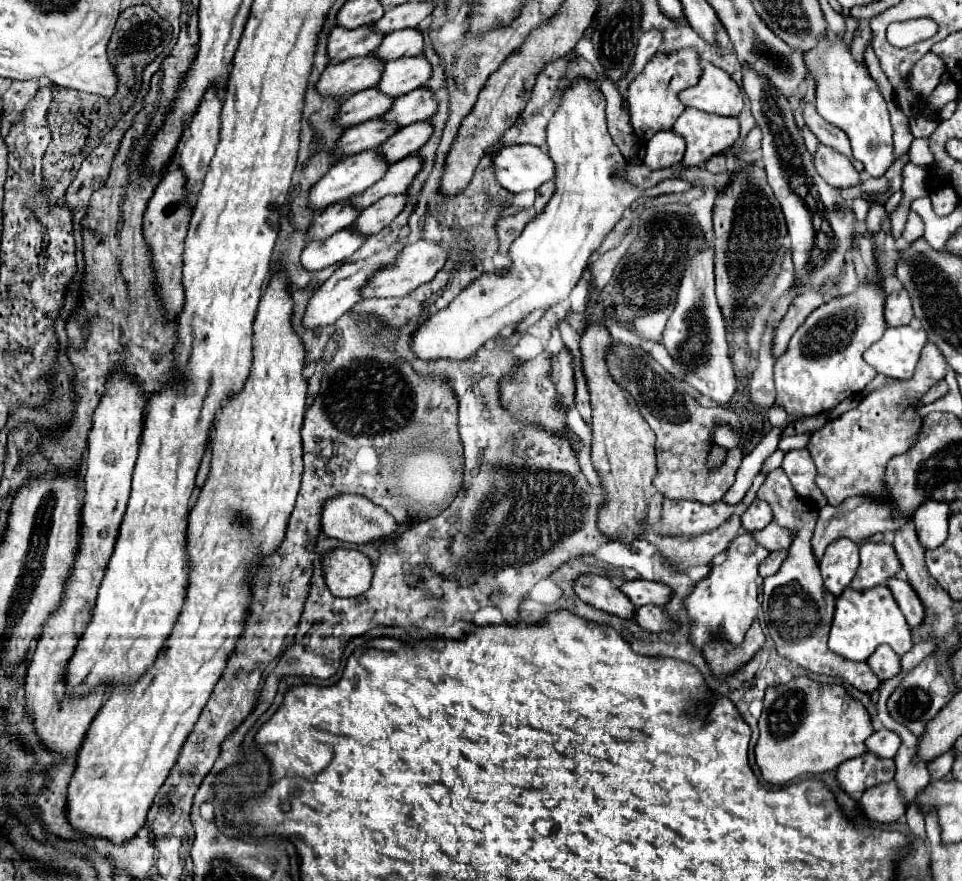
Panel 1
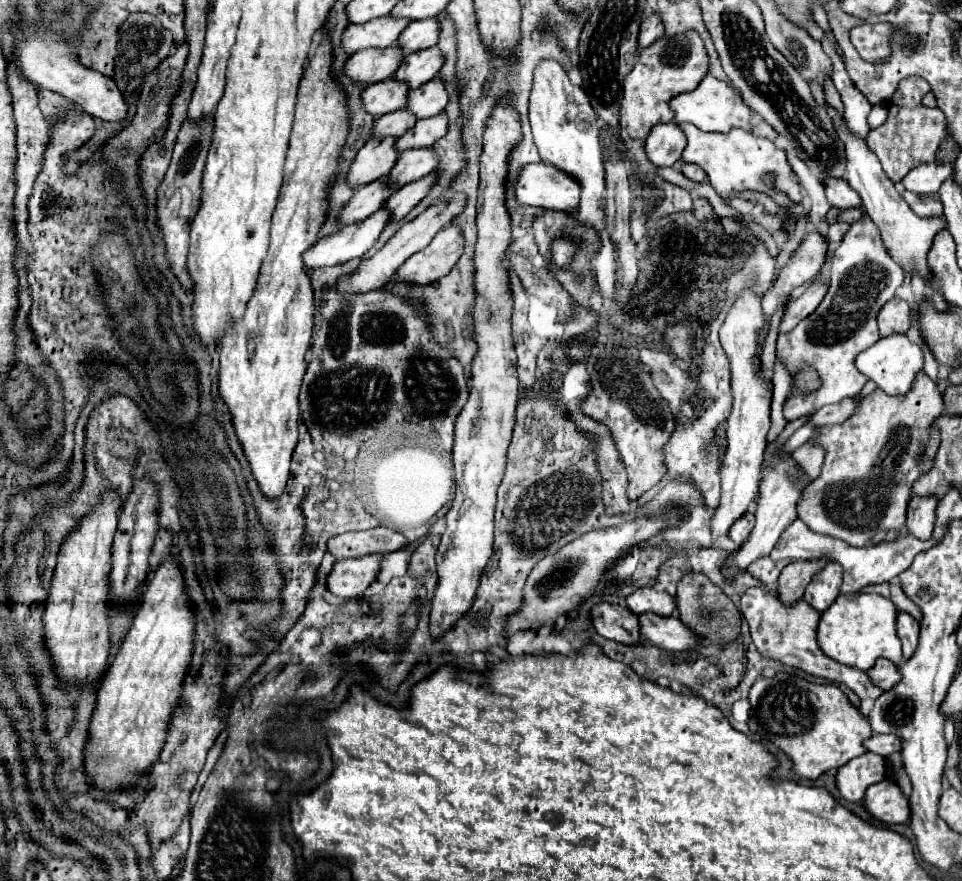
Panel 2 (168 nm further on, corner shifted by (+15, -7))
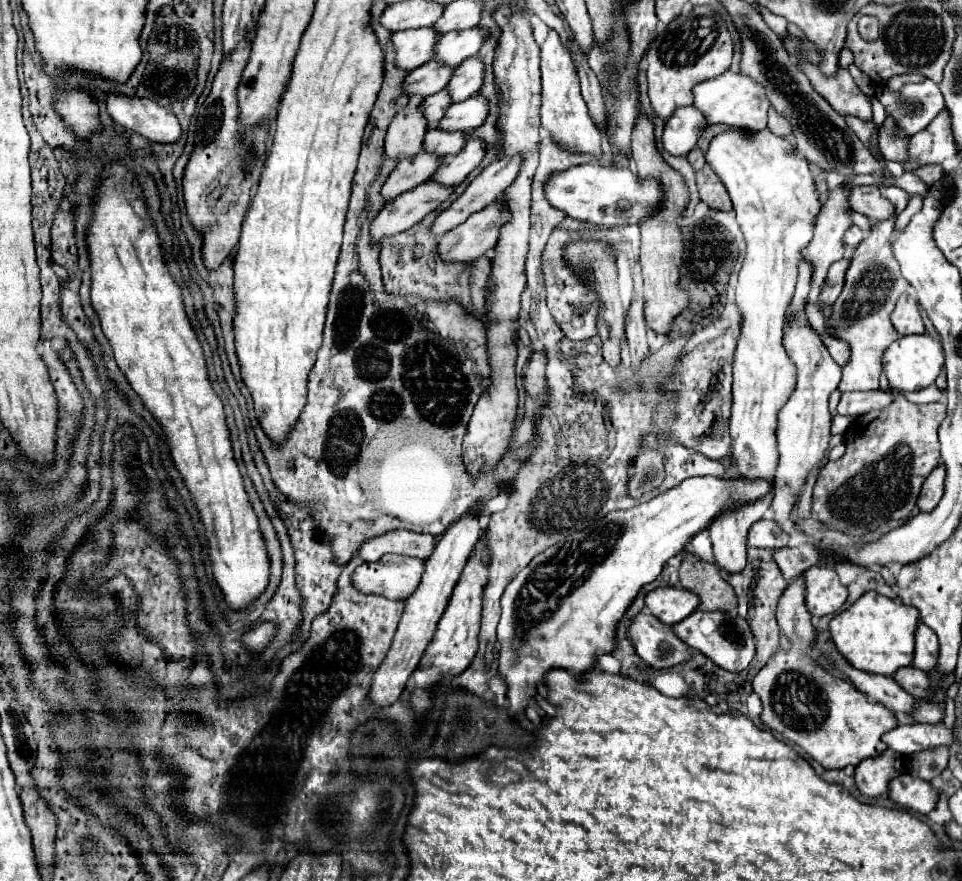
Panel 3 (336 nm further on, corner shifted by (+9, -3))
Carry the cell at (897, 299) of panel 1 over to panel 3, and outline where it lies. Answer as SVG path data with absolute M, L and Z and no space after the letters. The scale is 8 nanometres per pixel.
M902 294L898 298L896 310L892 312L892 324L900 336L924 334L926 332L920 310L918 310L918 302L912 294Z

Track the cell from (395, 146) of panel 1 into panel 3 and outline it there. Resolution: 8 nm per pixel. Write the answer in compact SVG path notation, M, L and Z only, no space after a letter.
M472 96L464 102L456 102L448 108L446 116L442 118L442 122L438 124L438 128L446 128L448 130L462 130L462 132L468 132L468 130L474 130L474 128L480 128L484 124L484 120L488 118L488 100L484 96Z

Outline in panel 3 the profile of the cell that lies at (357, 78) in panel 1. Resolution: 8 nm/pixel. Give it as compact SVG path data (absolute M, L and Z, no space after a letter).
M432 28L418 30L402 30L392 34L392 42L396 46L396 64L406 70L414 70L432 60L436 52L436 42L440 34Z

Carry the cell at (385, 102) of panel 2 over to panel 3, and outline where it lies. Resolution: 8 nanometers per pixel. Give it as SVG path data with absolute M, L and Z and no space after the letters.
M430 60L430 62L418 66L416 70L412 70L412 74L408 74L408 78L404 82L404 92L408 96L426 98L426 96L446 88L452 74L454 74L454 66L442 64L438 60Z

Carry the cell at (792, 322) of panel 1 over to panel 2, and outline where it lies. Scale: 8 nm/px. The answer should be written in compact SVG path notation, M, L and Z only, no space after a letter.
M816 282L816 284L812 284L800 298L796 298L794 302L790 302L790 304L786 304L786 310L784 310L784 314L782 314L782 320L780 320L780 332L788 332L788 330L792 330L800 320L804 320L806 316L810 316L816 308L818 308L818 304L822 302L822 298L826 296L826 290L828 290L828 286L826 284L820 284L820 282Z

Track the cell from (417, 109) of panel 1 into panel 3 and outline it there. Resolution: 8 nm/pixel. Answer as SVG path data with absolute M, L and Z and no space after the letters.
M476 56L464 60L456 68L456 72L454 72L454 76L452 76L450 84L448 84L450 96L454 96L454 102L468 100L470 96L480 92L480 88L484 84L484 74L486 74L484 70L486 70L484 62L480 58L476 58Z

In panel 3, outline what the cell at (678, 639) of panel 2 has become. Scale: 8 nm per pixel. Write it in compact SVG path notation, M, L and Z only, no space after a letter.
M696 610L690 618L682 620L680 624L674 626L674 632L678 638L682 638L692 650L702 652L708 656L714 664L728 672L742 672L748 668L756 654L756 638L750 630L748 620L738 616L736 612L702 612Z

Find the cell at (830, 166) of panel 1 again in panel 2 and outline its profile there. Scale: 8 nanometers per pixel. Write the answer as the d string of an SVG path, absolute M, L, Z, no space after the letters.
M826 178L824 188L826 188L828 202L832 206L836 206L836 208L860 206L860 196L848 186L846 180L842 180L842 178Z

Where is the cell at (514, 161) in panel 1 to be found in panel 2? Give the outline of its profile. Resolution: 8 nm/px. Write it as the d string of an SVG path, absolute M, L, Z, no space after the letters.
M526 164L520 168L514 180L516 200L528 206L542 206L550 210L576 208L580 188L572 184L572 176L556 172L546 164Z

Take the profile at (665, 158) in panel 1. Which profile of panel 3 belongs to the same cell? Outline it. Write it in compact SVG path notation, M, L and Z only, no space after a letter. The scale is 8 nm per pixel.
M696 106L678 108L666 122L662 144L674 156L686 156L698 142L700 134L708 126L708 120Z

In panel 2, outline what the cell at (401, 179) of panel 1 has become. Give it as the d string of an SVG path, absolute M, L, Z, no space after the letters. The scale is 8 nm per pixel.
M418 148L418 150L406 150L396 160L394 168L388 174L388 188L402 188L404 184L412 180L420 180L428 176L436 168L436 154L432 148Z

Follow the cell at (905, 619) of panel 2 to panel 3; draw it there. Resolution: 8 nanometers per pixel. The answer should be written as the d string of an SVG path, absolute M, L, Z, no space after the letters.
M918 624L916 632L916 654L914 654L914 668L932 672L938 664L938 636L934 630L926 628L926 624Z

